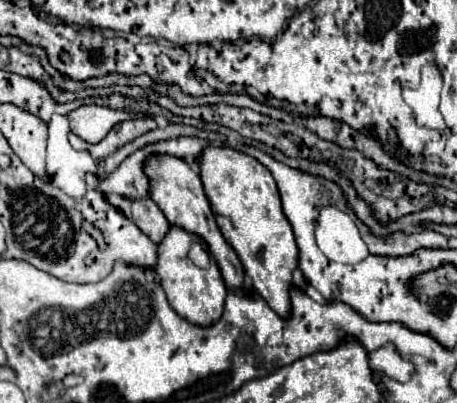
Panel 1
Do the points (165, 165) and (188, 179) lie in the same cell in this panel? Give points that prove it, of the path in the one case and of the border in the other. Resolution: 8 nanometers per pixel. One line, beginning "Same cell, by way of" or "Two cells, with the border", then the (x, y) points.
Same cell, by way of (178, 169)

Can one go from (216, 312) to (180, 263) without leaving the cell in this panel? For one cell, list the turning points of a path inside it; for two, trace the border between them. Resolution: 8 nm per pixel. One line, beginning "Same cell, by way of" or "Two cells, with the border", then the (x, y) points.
Same cell, by way of (214, 314), (208, 305), (200, 297), (197, 278)

